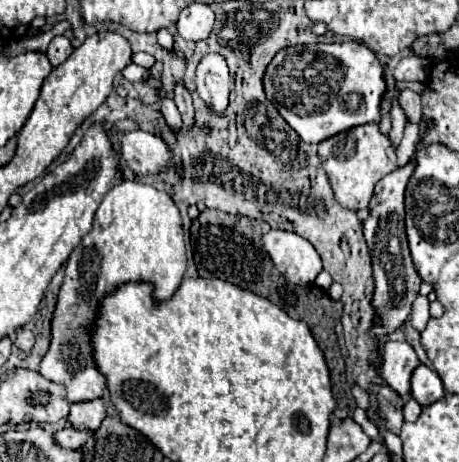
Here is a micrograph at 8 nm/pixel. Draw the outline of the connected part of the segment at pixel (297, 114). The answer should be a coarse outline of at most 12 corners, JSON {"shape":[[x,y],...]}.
{"shape":[[365,44],[277,52],[263,88],[305,142],[379,122]]}

